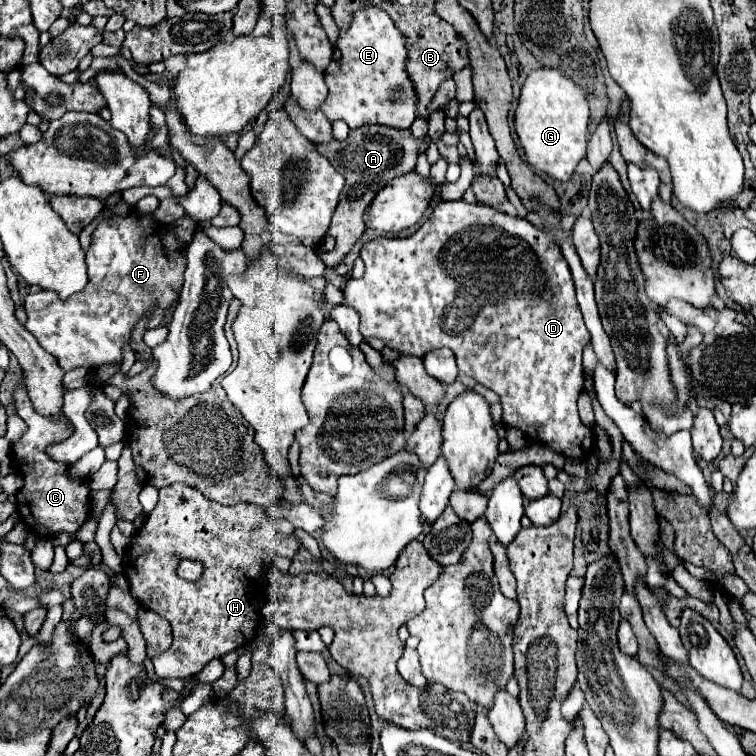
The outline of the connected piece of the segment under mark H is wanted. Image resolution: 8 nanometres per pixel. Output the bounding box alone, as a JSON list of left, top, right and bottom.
[123,484,301,678]

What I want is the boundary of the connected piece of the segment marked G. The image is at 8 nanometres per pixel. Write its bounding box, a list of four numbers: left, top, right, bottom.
[513,68,589,180]

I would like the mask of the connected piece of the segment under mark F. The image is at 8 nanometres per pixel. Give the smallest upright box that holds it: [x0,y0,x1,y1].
[23,208,187,370]

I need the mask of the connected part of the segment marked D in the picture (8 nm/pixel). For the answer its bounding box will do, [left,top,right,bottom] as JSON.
[343,200,593,460]

